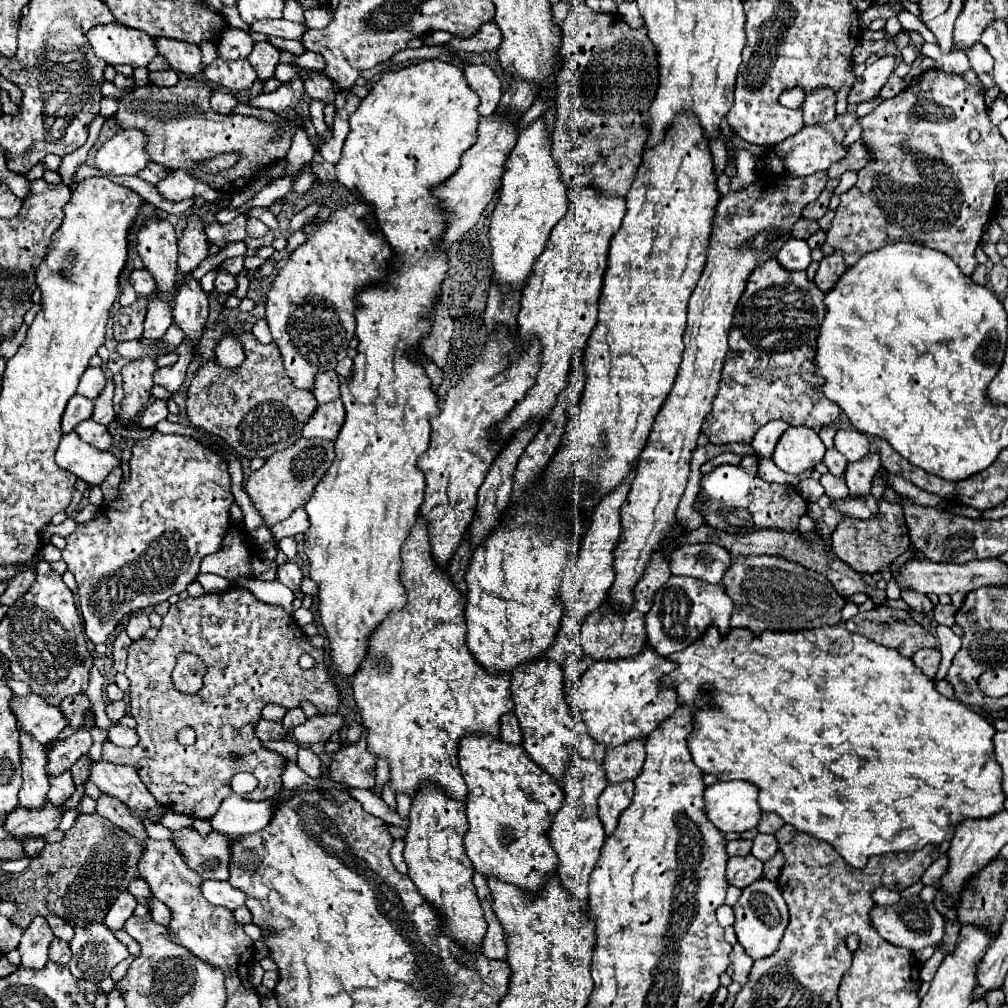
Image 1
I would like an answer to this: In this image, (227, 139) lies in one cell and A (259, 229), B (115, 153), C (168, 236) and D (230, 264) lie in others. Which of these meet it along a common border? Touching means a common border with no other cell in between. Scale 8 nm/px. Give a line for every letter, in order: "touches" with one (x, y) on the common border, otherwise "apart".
A: apart
B: touches (145, 139)
C: apart
D: apart

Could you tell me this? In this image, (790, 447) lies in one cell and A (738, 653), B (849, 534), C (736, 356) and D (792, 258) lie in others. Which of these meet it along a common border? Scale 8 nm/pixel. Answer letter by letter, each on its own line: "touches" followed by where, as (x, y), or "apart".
A: apart
B: apart
C: touches (802, 424)
D: apart

